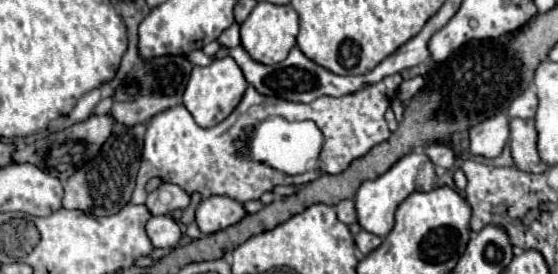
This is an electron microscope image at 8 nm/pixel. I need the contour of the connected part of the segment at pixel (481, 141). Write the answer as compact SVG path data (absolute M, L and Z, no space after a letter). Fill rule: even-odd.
M496 114L488 120L482 120L469 129L469 151L470 154L484 154L486 158L496 158L506 140L508 140L510 128L508 128L508 116Z

